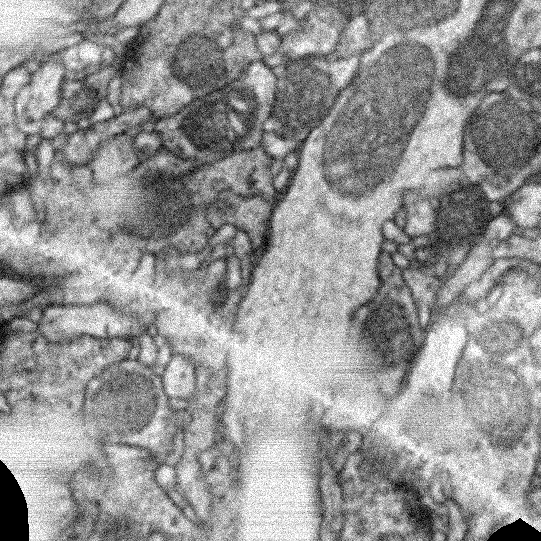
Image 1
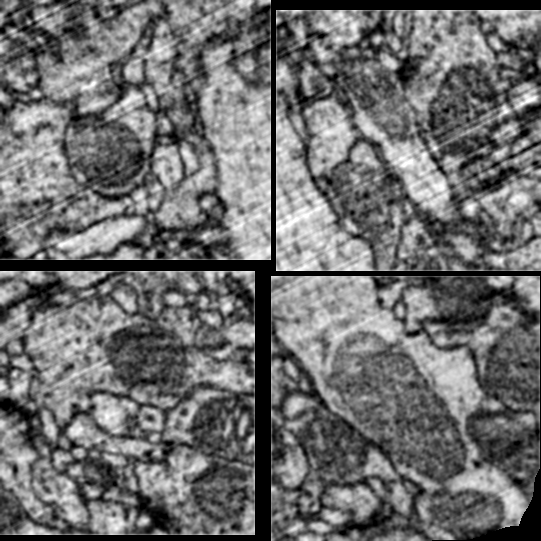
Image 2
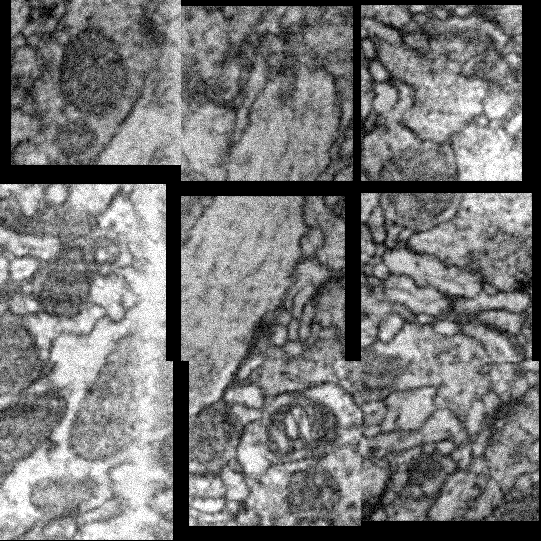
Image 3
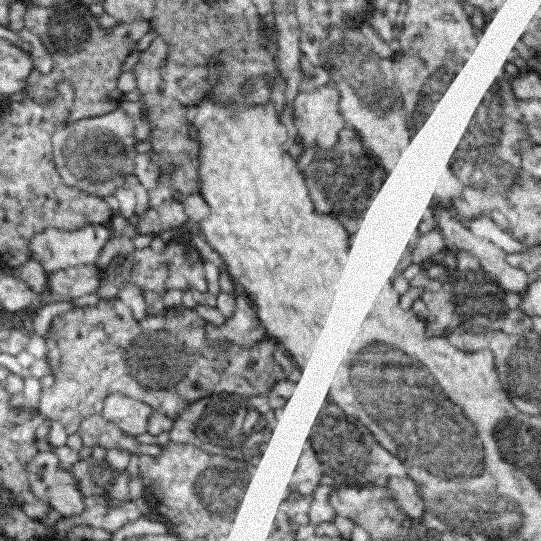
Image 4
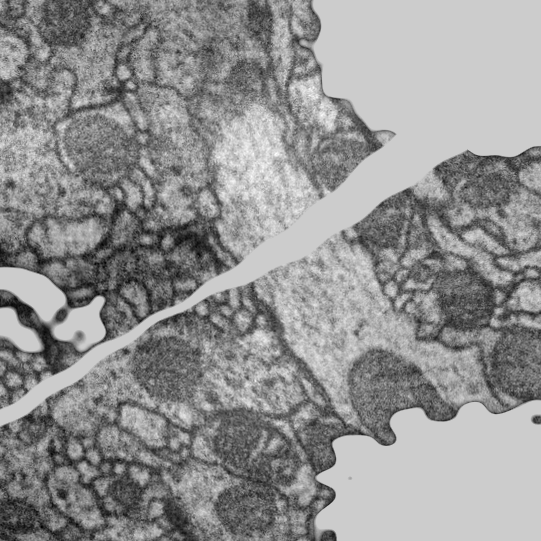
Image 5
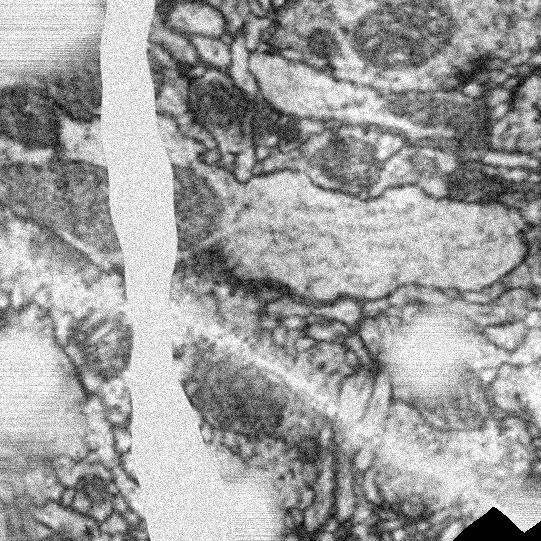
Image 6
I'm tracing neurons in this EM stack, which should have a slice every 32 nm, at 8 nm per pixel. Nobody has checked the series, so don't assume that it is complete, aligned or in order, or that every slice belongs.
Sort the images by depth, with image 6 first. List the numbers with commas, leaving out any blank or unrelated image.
6, 3, 2, 1, 4, 5

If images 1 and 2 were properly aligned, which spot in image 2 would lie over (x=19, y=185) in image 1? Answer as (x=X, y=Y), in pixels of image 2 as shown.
(x=20, y=408)

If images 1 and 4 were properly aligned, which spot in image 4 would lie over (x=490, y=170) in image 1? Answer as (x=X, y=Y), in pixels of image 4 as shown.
(x=515, y=339)

